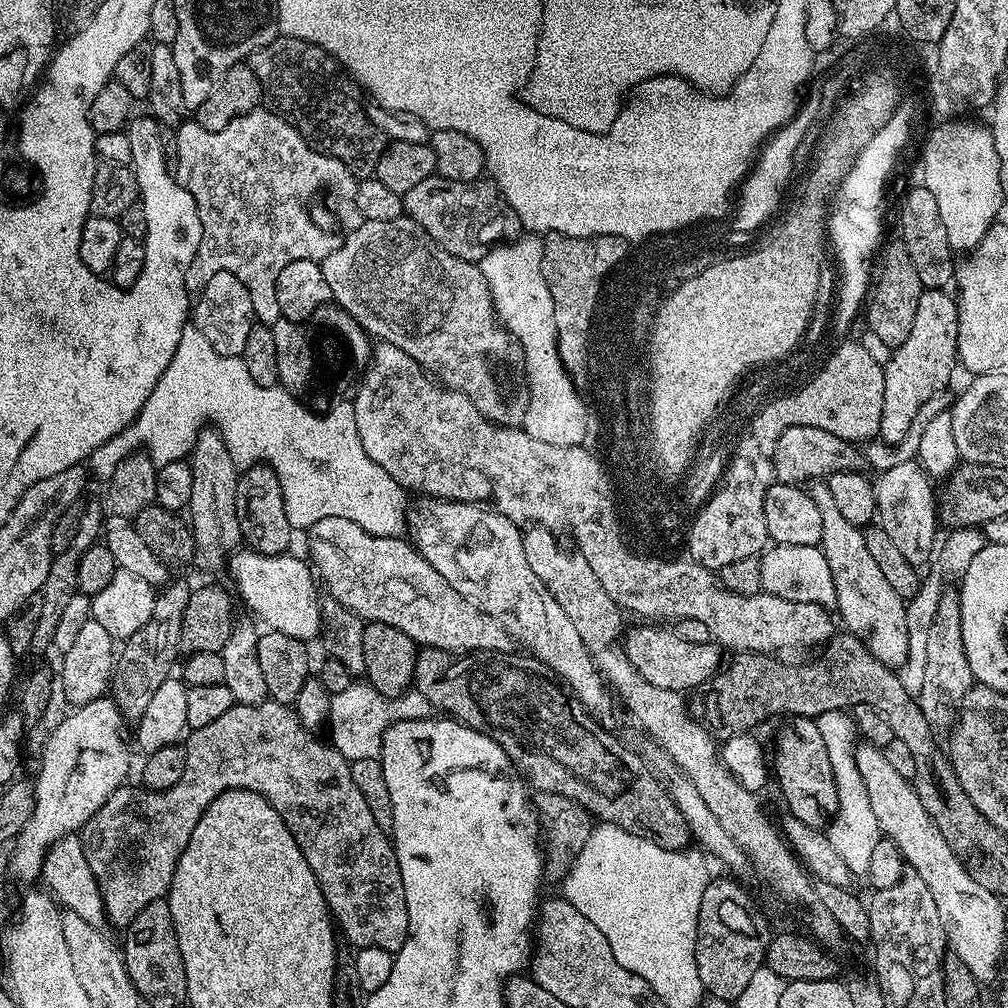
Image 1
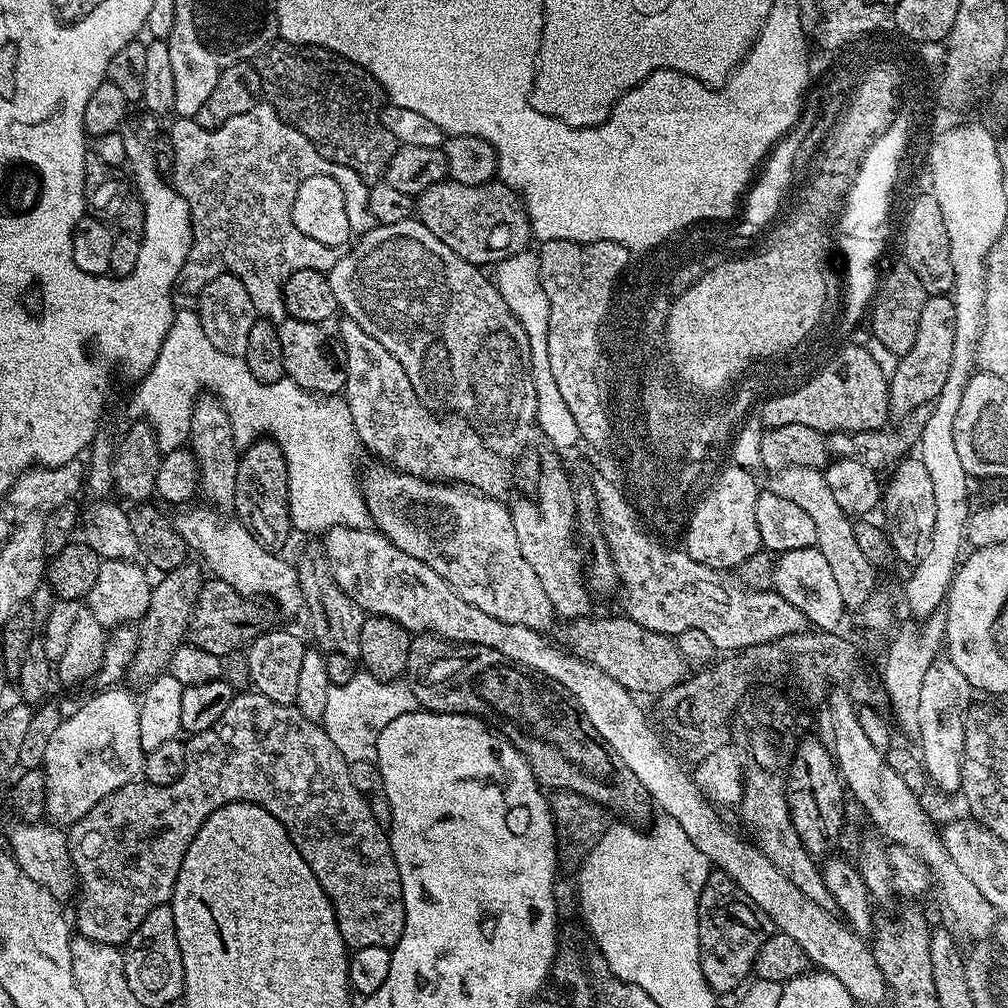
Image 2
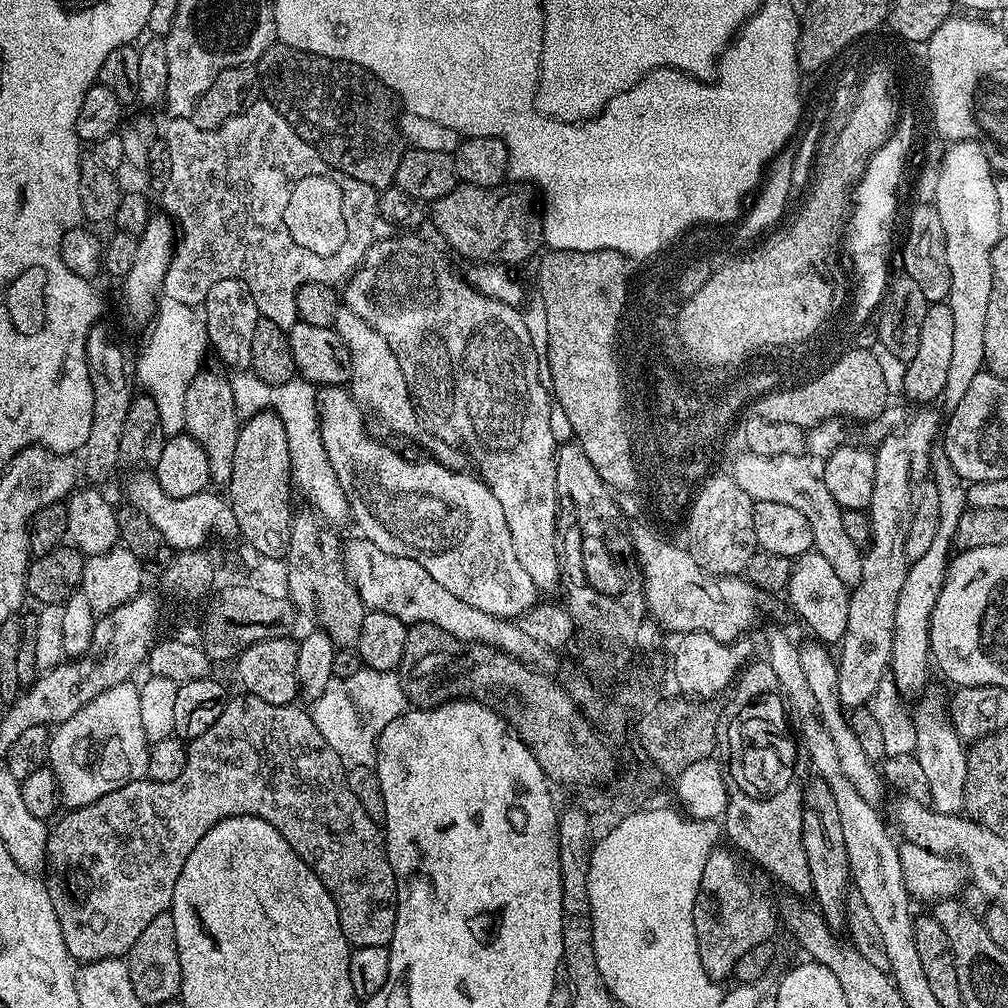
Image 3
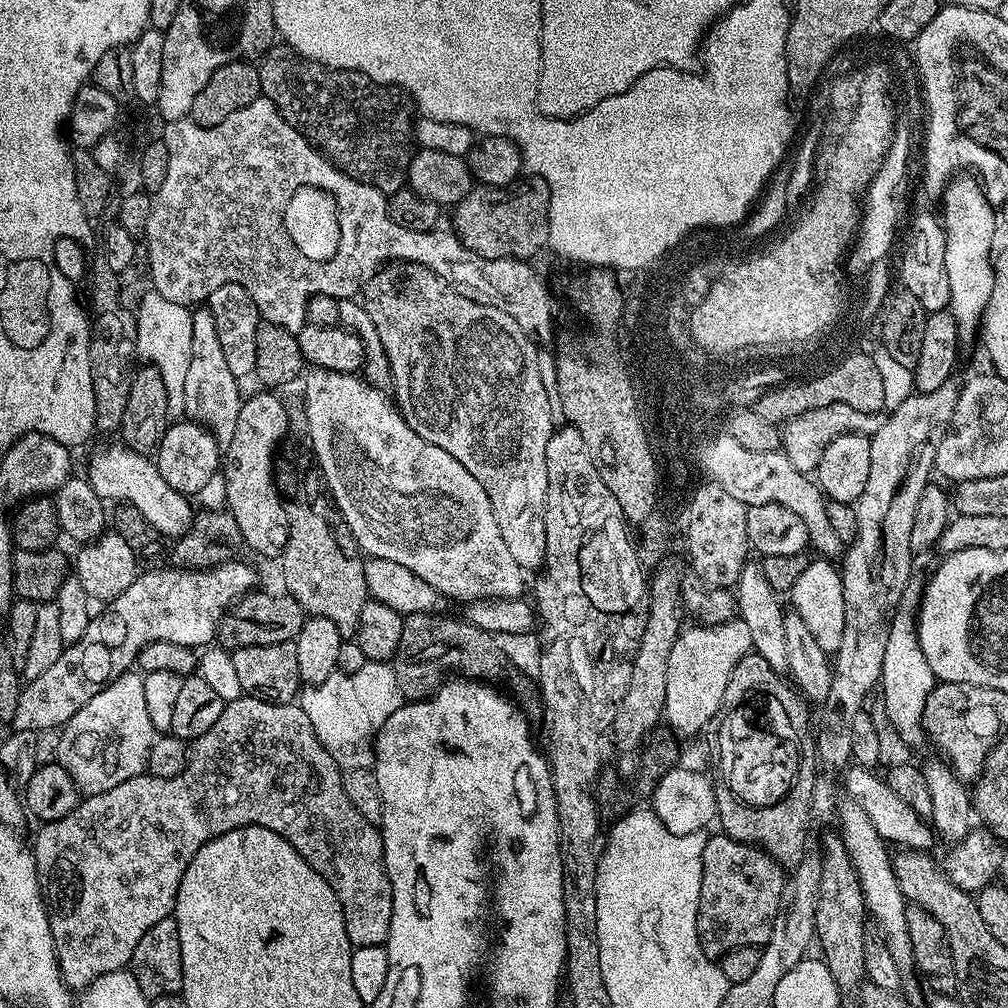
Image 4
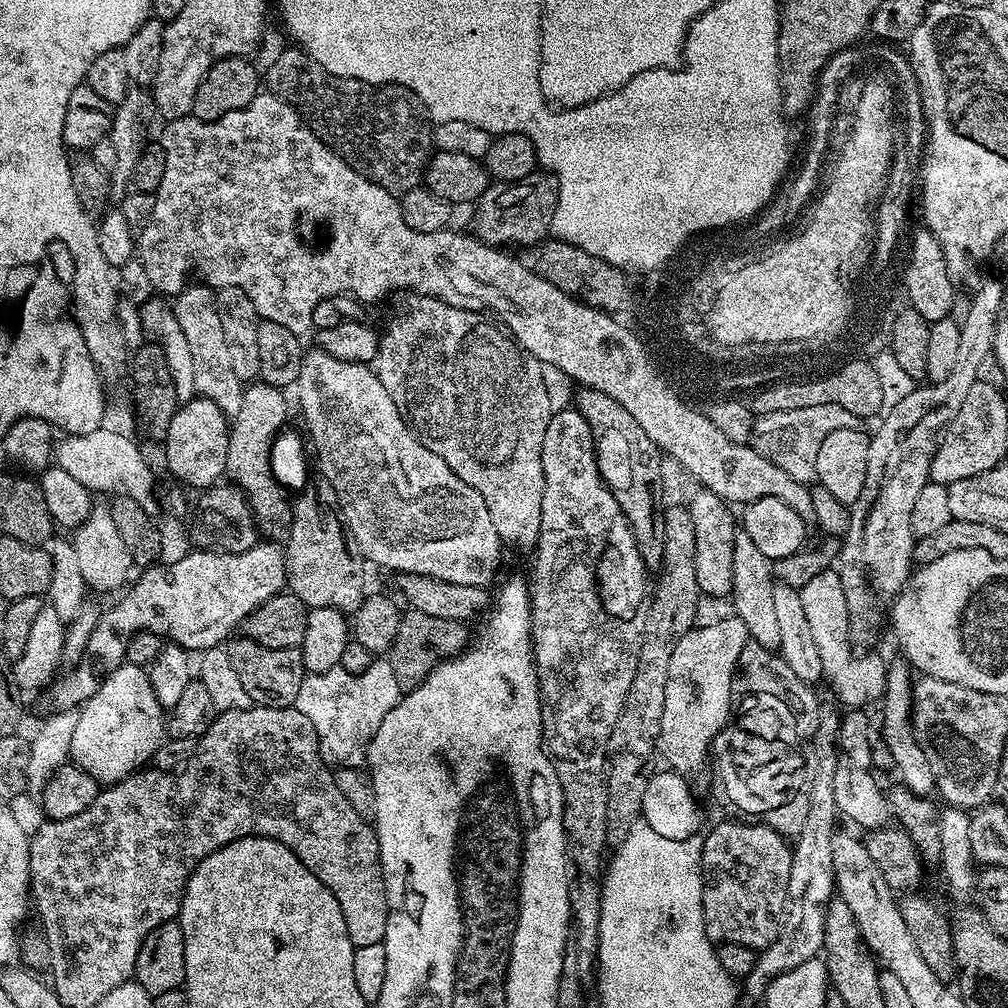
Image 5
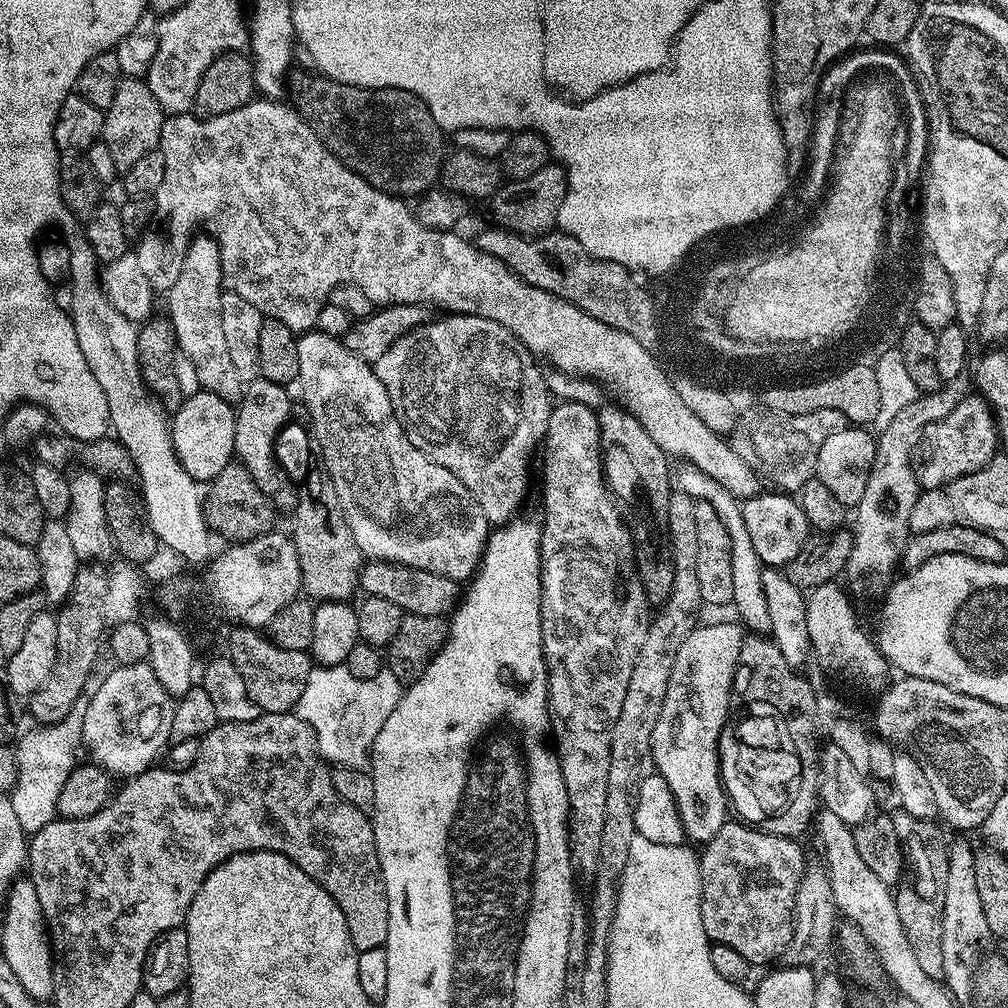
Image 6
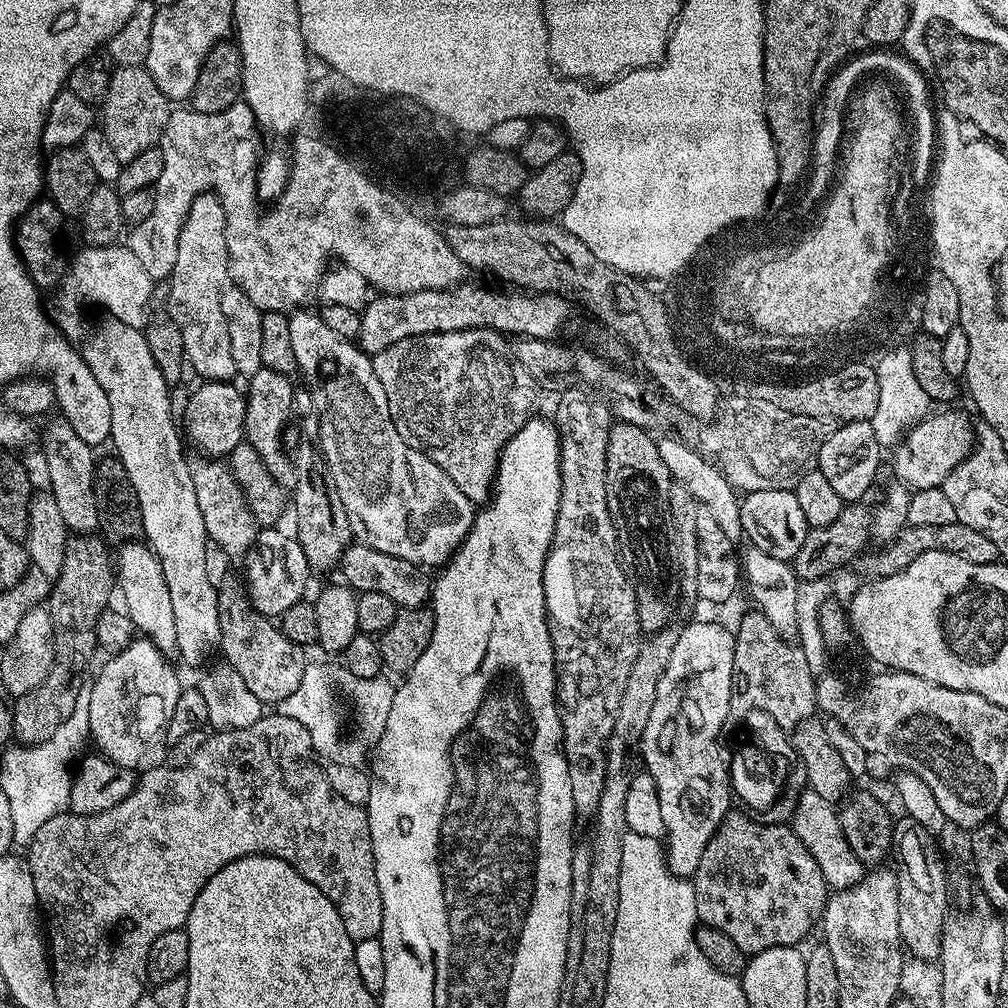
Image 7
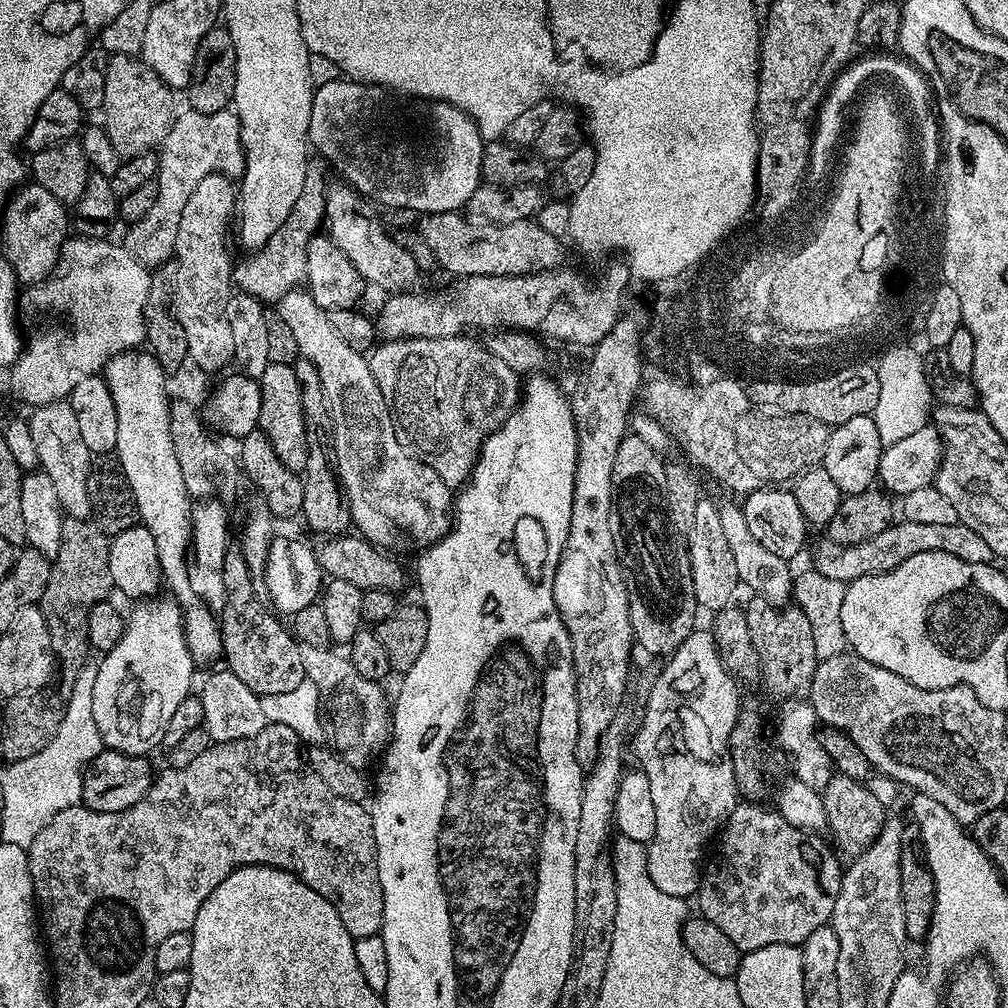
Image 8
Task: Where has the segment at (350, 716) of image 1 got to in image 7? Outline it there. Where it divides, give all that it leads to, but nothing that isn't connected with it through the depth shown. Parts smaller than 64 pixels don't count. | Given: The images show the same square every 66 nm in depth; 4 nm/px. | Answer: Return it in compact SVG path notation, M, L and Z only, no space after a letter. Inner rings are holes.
M309 663L302 674L302 682L298 682L298 690L294 690L290 698L278 705L278 712L306 726L312 739L313 753L325 752L327 759L337 764L361 766L365 763L364 755L367 752L369 755L386 726L386 714L390 714L394 684L384 680L383 675L375 676L372 680L359 680L337 672L331 672L324 664ZM336 688L344 699L345 710L352 712L356 719L356 732L344 733L344 716L336 709Z

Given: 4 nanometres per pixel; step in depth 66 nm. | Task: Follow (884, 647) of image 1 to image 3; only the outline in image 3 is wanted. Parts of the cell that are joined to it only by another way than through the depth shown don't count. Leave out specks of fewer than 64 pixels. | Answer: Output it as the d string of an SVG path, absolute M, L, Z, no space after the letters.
M745 451L744 457L736 464L734 478L752 501L782 502L805 515L810 523L813 549L822 556L835 571L840 581L853 588L861 580L861 551L847 537L843 529L841 514L843 509L837 506L830 495L823 477L814 474L804 464L804 458L799 456L759 456Z

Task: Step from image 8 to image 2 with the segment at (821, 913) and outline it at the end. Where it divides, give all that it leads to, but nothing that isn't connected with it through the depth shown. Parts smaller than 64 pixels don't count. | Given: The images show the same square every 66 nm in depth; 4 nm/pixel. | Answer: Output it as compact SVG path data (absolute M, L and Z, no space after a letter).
M709 871L698 898L698 938L702 974L713 993L732 992L753 975L758 950L762 950L773 931L768 915L725 872Z

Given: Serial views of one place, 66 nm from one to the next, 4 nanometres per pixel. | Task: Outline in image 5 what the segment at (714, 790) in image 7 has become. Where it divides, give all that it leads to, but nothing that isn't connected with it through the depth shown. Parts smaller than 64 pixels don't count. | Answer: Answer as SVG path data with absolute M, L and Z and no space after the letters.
M737 618L703 624L686 633L678 646L674 646L674 654L670 658L670 674L666 678L666 706L662 710L658 752L668 759L669 769L681 774L696 772L703 766L704 759L709 759L712 741L728 723L732 711L731 682L736 673L736 663L742 650L750 643L746 626Z

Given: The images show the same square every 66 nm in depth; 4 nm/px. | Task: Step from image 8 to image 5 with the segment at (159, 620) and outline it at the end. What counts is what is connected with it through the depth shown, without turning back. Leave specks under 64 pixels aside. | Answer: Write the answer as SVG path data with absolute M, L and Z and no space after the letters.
M125 662L107 674L108 677L105 675L101 679L99 690L76 712L74 736L70 738L68 751L71 763L78 765L102 786L117 784L133 772L143 769L166 739L166 710L158 698L154 698L154 686L150 686L147 671L141 665Z

